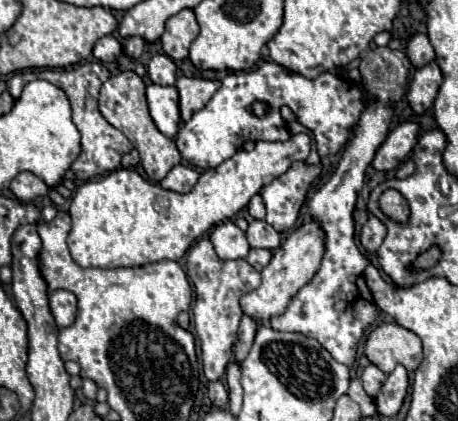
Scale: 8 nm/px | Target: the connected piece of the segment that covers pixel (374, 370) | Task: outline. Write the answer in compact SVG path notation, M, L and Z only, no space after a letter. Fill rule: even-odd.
M369 364L369 366L363 370L363 374L361 374L363 390L367 392L367 396L375 398L375 394L381 390L381 384L385 382L385 378L387 378L387 376L385 376L377 366Z

